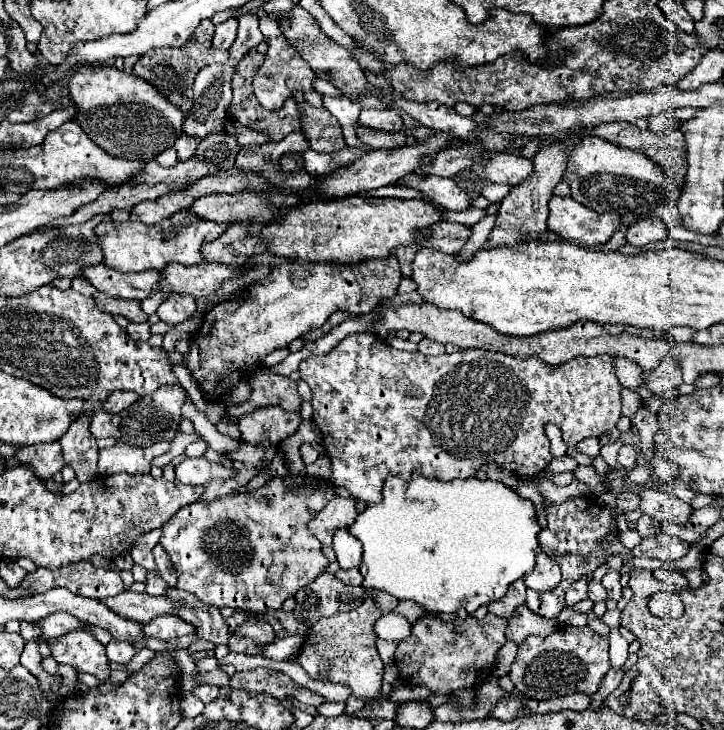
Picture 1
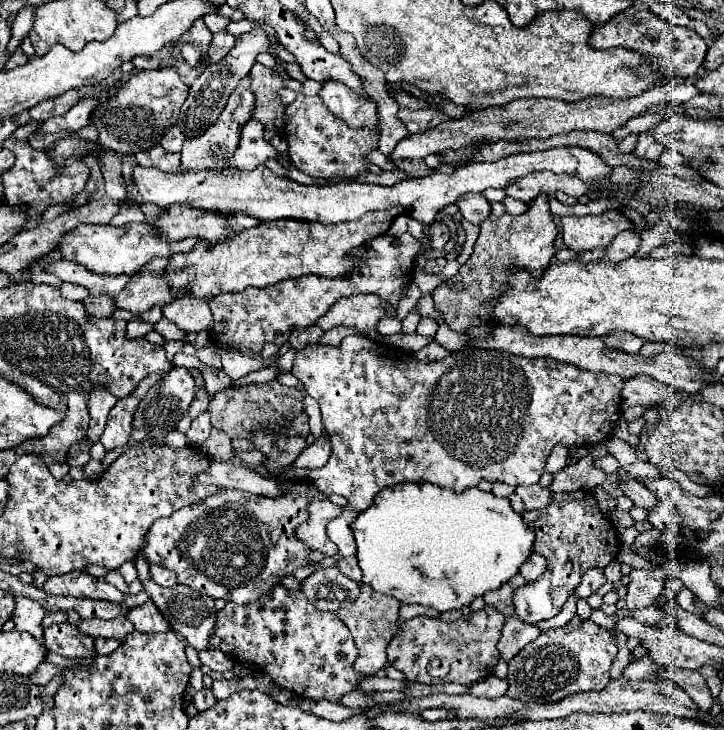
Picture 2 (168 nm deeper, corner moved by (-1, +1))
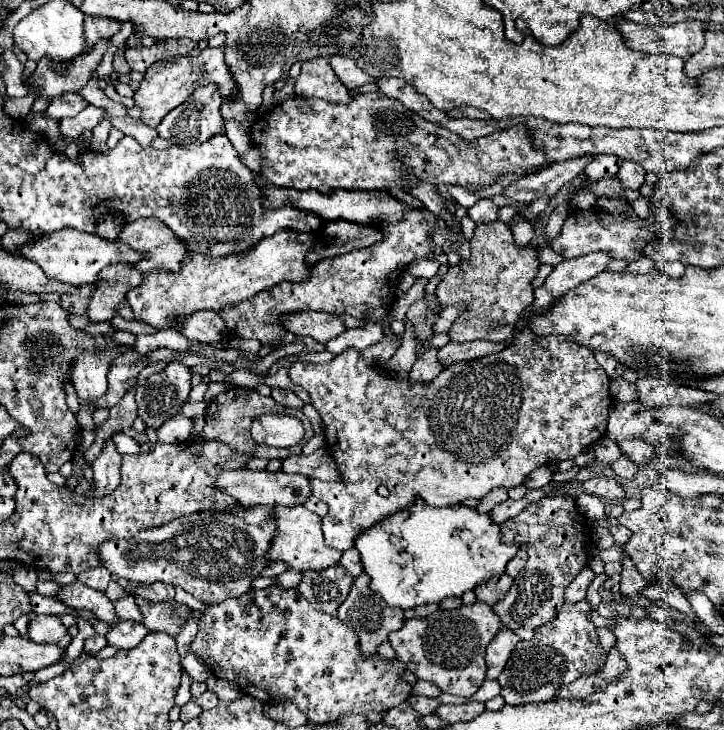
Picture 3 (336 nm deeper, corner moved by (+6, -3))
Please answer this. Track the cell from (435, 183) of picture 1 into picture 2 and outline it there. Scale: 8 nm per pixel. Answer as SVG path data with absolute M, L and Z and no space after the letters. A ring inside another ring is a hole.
M467 194L461 200L457 200L457 206L463 218L471 224L481 224L491 214L491 204L483 194Z

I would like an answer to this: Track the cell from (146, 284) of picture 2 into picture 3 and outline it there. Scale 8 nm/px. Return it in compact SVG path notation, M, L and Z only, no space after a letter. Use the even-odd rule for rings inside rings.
M128 264L108 266L108 270L100 274L100 282L96 282L96 292L92 294L86 316L92 322L104 322L110 320L112 316L118 316L118 306L126 302L128 290L140 286L142 280L144 272L140 274L136 266Z

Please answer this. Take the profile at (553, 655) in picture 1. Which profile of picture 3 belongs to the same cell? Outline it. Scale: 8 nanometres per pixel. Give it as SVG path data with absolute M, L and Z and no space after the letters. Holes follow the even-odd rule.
M586 600L576 604L566 602L552 622L536 630L536 636L530 642L520 640L516 644L502 674L498 676L506 704L554 700L562 686L568 686L576 678L596 674L604 668L606 652L600 646L596 626L586 616L588 610L590 606Z

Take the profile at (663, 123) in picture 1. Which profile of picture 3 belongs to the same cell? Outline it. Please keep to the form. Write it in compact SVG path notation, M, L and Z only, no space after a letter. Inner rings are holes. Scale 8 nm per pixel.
M628 160L628 162L622 162L622 166L620 166L620 170L618 170L618 176L622 178L624 184L628 184L630 190L638 190L638 188L644 184L646 172L642 170L642 166L640 166L638 162Z

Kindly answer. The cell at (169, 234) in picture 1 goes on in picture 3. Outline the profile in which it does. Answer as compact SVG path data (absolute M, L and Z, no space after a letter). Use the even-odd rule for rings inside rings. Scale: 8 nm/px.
M64 228L52 234L28 234L24 230L8 230L2 236L4 250L10 252L20 252L28 260L34 260L36 264L42 266L42 270L60 282L72 284L72 286L86 286L98 280L98 274L110 266L110 264L138 264L144 254L138 250L132 250L128 244L120 240L104 240L98 234L88 234L72 228Z

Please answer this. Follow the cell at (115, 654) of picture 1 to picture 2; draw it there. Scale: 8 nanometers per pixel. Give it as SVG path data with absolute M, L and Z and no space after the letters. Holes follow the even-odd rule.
M97 638L95 640L95 652L97 654L111 654L119 648L119 640L103 640L103 638Z

